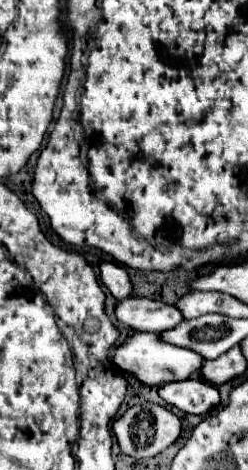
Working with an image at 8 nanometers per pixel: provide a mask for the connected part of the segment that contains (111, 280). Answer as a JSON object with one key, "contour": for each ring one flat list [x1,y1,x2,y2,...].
{"contour":[[113,261,101,263,101,281,111,291,111,295,119,301,133,295,133,283,129,281,127,271]]}

